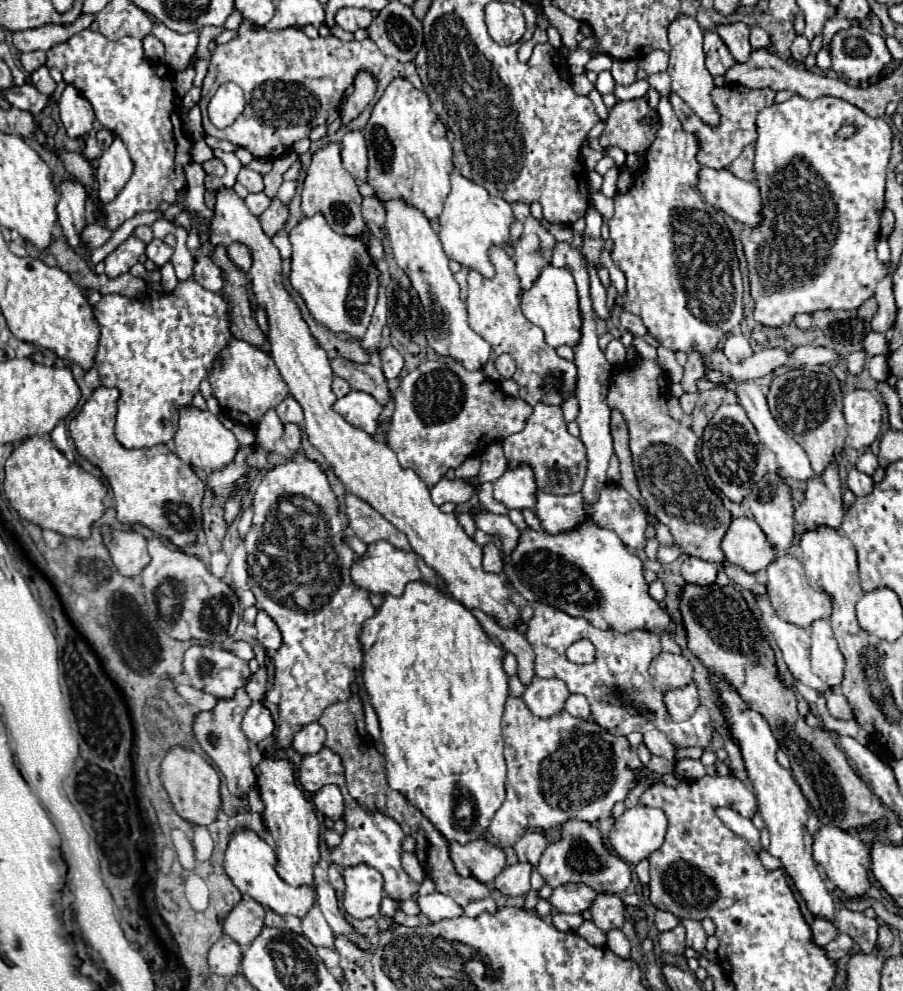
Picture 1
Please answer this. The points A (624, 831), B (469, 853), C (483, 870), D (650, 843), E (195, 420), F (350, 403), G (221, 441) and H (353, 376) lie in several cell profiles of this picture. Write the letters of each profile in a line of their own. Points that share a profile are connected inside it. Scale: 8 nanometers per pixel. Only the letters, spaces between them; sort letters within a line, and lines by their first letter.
A D
B C
E G
F
H

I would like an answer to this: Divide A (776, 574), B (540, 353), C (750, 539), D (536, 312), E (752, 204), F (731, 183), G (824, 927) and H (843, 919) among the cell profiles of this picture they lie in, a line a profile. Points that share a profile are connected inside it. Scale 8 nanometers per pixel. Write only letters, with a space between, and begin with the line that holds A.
A
B
C
D
E F
G
H

